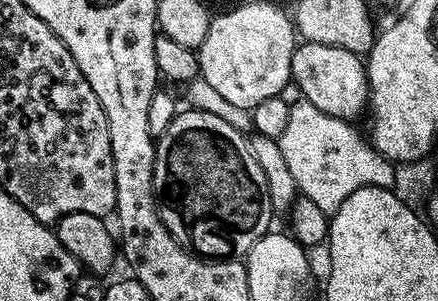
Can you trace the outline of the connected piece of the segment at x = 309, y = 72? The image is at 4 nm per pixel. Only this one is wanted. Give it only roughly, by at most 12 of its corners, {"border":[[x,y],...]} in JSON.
{"border":[[300,43],[292,83],[325,114],[364,115],[369,75],[356,52]]}

